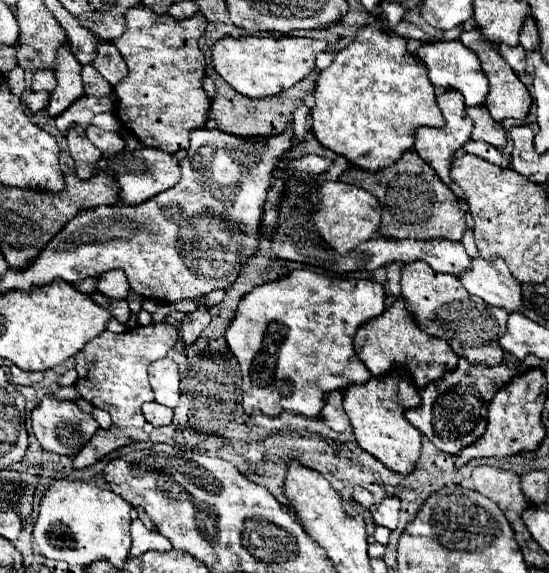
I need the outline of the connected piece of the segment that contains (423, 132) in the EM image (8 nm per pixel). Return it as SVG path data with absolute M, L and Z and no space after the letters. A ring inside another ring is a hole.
M445 90L439 98L437 98L437 104L445 116L445 126L443 128L427 128L427 126L421 126L415 130L415 152L437 172L437 176L459 196L459 198L465 198L465 194L451 182L449 178L449 166L451 166L451 156L465 146L465 142L471 138L471 130L473 130L473 122L471 118L467 118L465 114L465 102L463 102L463 96L455 90Z

